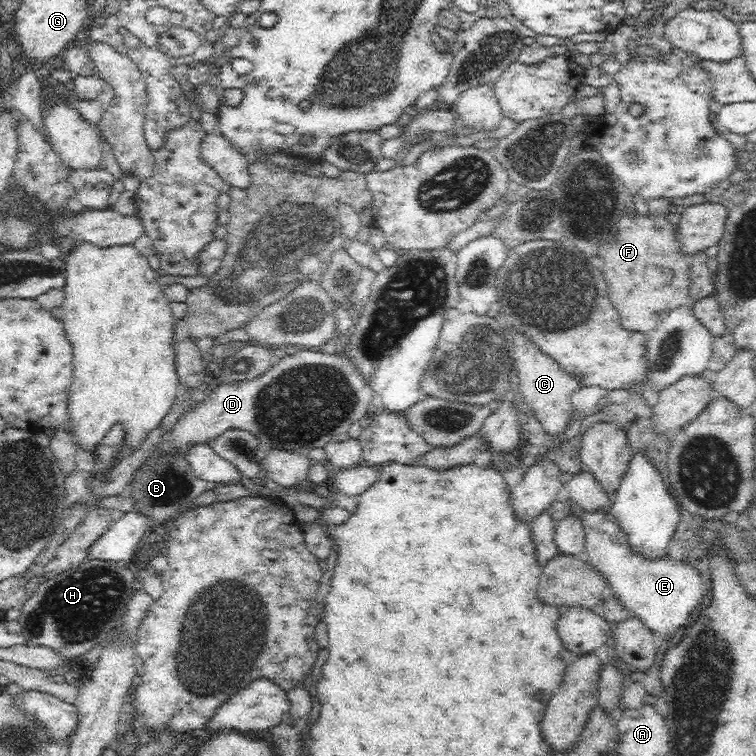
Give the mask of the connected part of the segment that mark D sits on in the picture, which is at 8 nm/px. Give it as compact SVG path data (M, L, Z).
M320 348L297 350L294 354L287 353L284 358L274 360L261 375L252 380L222 385L215 382L206 400L196 405L192 412L180 416L174 429L163 436L162 443L166 449L182 447L186 451L192 441L207 442L228 427L238 427L252 431L266 446L308 452L310 448L320 448L328 442L340 442L348 438L348 428L369 413L374 396L375 388L368 383L368 378L347 351L337 354L326 353Z

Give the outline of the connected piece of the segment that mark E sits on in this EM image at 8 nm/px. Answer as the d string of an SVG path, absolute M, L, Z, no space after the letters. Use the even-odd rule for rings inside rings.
M575 507L582 515L585 528L583 556L600 569L609 583L610 593L620 598L634 615L640 616L646 625L664 636L674 636L679 628L693 617L690 610L704 594L704 580L698 568L682 558L674 560L668 553L646 555L636 551L628 539L628 534L618 523L611 511L586 511Z

